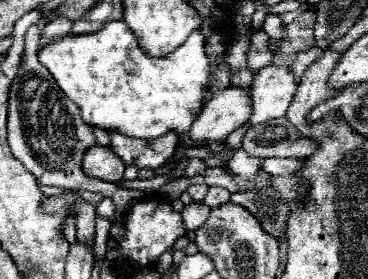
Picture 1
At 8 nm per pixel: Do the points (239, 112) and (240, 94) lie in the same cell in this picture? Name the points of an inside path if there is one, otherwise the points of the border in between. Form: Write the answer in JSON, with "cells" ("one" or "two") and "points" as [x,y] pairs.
{"cells":"one","points":[[234,102]]}

